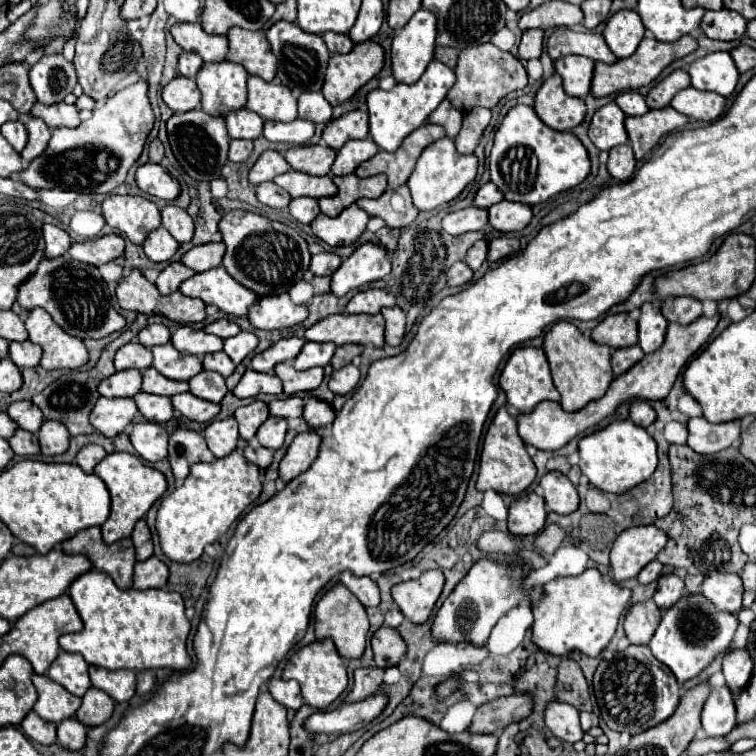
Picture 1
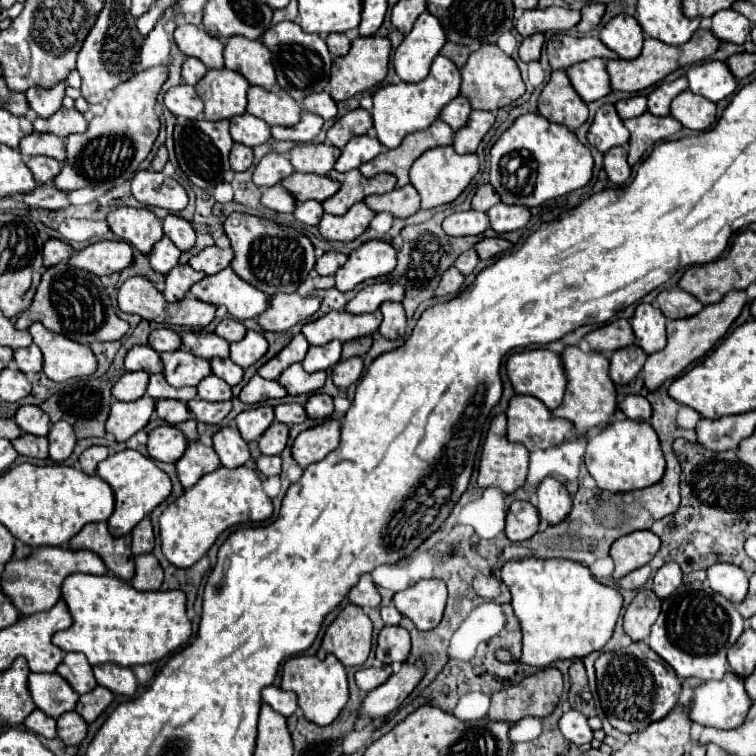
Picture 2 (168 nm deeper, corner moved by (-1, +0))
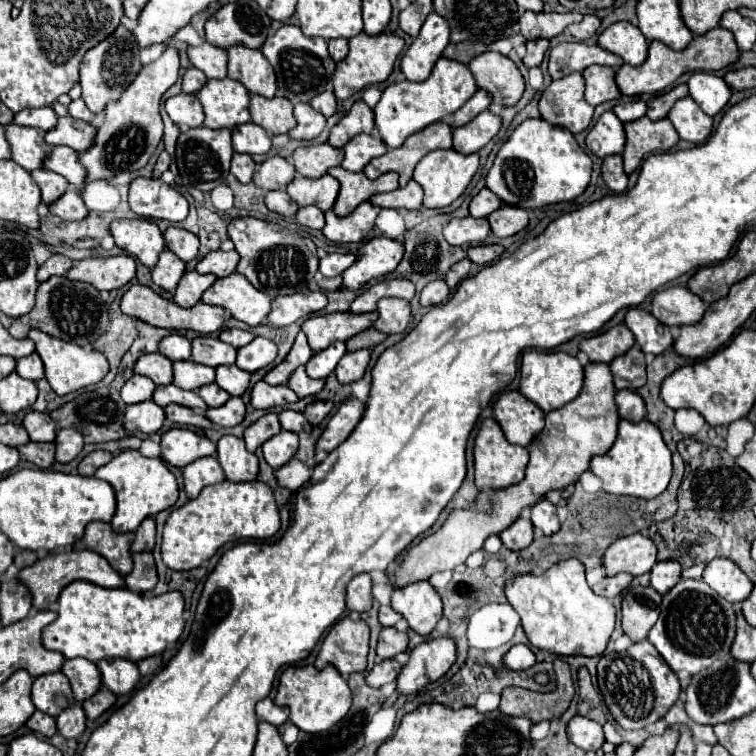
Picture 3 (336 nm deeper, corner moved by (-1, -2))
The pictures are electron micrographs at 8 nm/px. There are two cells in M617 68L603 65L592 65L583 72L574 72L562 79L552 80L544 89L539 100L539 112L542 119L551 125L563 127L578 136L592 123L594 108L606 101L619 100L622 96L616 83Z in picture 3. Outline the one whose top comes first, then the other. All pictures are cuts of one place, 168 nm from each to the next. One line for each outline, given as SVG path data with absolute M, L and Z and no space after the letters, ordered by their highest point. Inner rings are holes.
M592 65L582 72L585 80L586 102L596 107L606 101L619 100L622 96L616 83L617 68Z
M582 72L552 80L541 95L539 112L551 125L563 127L578 136L592 123L595 107L586 102Z

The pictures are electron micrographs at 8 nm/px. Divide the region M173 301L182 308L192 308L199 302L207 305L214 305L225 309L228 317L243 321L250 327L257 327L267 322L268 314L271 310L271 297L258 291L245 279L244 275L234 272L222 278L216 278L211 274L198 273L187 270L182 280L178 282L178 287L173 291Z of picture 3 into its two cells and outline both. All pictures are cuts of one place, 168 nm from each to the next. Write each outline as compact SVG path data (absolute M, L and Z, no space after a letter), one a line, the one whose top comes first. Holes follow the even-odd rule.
M187 270L182 280L178 282L178 287L173 291L173 301L182 308L192 308L201 302L202 295L209 287L214 285L217 278L211 274L198 273Z
M237 272L217 278L202 295L201 302L222 307L228 317L243 321L250 327L265 324L271 310L271 297L258 291Z

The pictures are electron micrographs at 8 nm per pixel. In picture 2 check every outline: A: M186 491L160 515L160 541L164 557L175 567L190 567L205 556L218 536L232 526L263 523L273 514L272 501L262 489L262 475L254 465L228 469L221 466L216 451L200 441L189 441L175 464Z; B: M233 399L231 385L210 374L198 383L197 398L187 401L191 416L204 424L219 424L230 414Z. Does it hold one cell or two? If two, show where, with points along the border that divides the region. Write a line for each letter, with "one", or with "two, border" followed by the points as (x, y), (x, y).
A: two, border (220, 466), (204, 474), (193, 485), (185, 489)
B: two, border (197, 398), (210, 401), (230, 400)

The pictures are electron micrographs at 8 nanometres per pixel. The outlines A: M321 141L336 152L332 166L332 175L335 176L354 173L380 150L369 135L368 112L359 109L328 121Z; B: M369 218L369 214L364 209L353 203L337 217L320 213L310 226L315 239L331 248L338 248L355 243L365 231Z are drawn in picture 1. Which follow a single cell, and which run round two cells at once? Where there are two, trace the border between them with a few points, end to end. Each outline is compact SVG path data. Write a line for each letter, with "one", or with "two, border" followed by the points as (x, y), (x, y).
A: two, border (369, 137), (348, 140), (336, 152)
B: one

